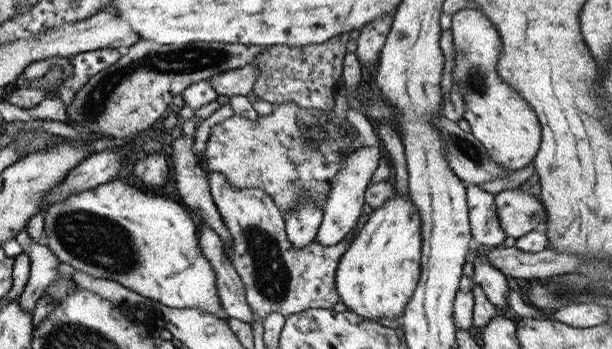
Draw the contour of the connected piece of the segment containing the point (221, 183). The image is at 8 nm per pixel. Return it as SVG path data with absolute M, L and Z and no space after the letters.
M207 171L207 183L211 199L224 222L232 243L223 243L223 251L239 274L245 290L245 299L249 309L264 318L269 312L279 312L285 317L311 308L332 309L339 302L334 286L334 273L340 257L346 252L348 242L337 242L332 246L322 246L314 239L303 247L292 247L287 239L283 216L269 194L261 188L246 187L235 189L225 181L223 174Z

